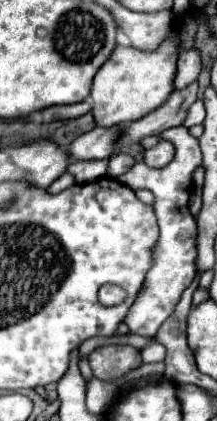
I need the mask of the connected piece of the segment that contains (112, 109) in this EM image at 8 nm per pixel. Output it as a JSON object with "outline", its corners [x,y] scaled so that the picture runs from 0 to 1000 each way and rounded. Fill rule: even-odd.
{"outline":[[[783,71],[747,114],[710,124],[636,124],[608,109],[544,109],[507,143],[452,166],[433,200],[424,200],[424,276],[442,299],[470,304],[516,304],[516,299],[562,299],[618,285],[664,280],[682,266],[719,261],[747,252],[774,228],[802,219],[802,162],[811,162],[811,133],[829,128],[829,81]]]}

